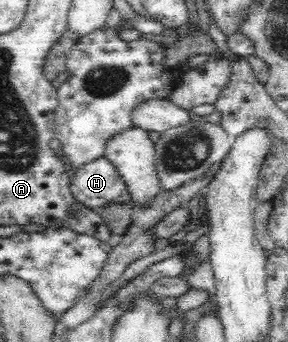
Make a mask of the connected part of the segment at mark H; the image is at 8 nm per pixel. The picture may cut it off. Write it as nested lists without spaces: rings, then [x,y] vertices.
[[[105,156],[82,164],[71,173],[70,178],[73,196],[92,210],[110,202],[132,202],[124,180]]]

